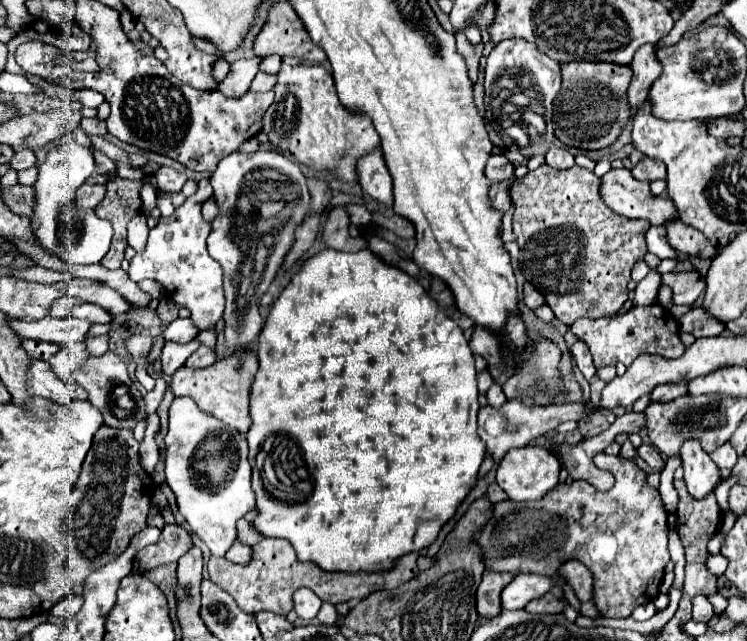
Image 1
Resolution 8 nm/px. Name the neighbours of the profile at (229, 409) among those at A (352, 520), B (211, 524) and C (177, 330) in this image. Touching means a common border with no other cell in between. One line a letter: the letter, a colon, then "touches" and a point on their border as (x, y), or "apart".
A: touches (249, 391)
B: touches (201, 410)
C: apart

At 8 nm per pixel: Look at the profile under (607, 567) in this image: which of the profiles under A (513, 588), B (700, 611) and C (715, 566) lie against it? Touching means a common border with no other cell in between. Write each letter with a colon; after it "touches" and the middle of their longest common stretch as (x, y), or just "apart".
A: touches (533, 573)
B: apart
C: apart

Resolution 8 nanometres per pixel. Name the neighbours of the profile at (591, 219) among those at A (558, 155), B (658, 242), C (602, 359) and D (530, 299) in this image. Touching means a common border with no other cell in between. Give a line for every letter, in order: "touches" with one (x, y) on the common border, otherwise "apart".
A: touches (558, 168)
B: touches (644, 237)
C: touches (592, 318)
D: touches (538, 290)

